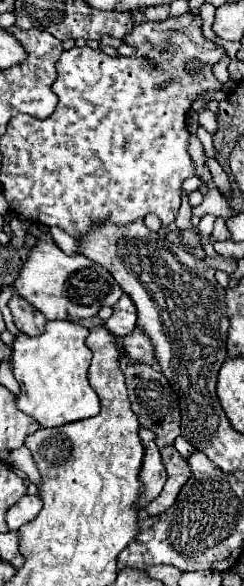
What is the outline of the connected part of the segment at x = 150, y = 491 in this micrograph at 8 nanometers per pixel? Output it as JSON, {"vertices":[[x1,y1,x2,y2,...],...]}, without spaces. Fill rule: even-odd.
{"vertices":[[141,427,139,429,143,447,145,447,145,459,143,459,143,469,141,469,141,481,145,483,145,493,141,495,141,505,145,507,151,499,155,499,163,485,165,485,165,465,161,461,161,453,157,443,153,441,153,431]]}

